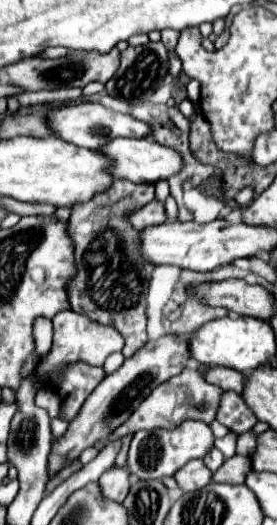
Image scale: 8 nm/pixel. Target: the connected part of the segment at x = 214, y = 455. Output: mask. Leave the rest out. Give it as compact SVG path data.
M211 449L211 453L209 453L203 461L205 461L205 465L215 473L215 471L221 467L221 463L223 463L225 459L223 459L223 453L221 453L219 449Z

